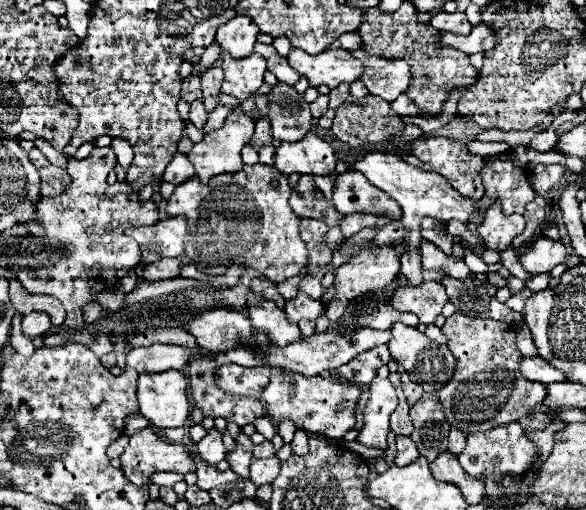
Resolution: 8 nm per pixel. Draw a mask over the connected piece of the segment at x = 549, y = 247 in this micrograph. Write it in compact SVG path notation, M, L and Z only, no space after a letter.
M538 237L532 241L518 257L522 267L530 275L540 275L552 271L566 257L566 247L562 241L552 241L548 237Z

